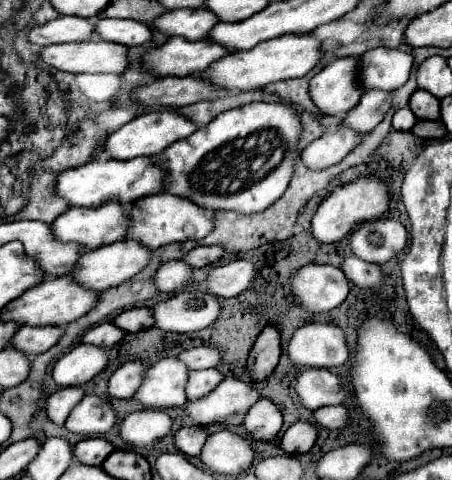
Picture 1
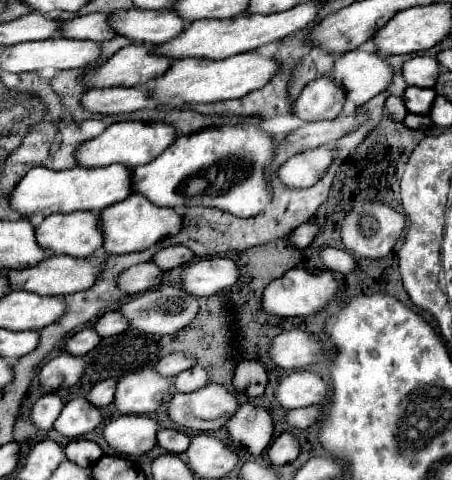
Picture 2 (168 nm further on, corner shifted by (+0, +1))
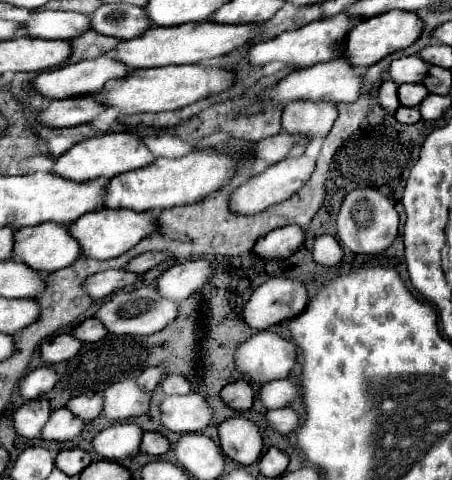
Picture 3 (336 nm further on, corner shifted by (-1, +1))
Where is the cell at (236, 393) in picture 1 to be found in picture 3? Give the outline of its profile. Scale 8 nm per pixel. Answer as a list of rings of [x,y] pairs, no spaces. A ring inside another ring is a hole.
[[[196,394],[168,396],[160,404],[160,424],[170,432],[198,432],[212,422],[208,402]]]

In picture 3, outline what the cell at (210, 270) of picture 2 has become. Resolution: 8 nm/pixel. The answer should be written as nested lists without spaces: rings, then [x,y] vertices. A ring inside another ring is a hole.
[[[186,260],[164,270],[156,280],[156,290],[168,300],[186,300],[212,276],[212,268],[206,260]]]

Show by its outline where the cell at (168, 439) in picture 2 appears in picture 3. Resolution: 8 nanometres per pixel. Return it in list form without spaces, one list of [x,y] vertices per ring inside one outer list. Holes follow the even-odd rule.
[[[144,432],[142,434],[140,452],[150,454],[150,456],[162,456],[168,452],[168,448],[170,448],[170,444],[162,434],[158,434],[158,432]]]

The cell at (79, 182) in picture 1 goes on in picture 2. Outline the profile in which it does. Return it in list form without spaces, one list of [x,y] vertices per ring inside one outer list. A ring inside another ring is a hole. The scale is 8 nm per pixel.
[[[111,164],[103,168],[71,168],[71,170],[49,170],[49,168],[33,168],[27,172],[27,176],[15,186],[9,204],[11,208],[23,216],[35,216],[35,214],[67,214],[75,210],[91,210],[91,212],[101,212],[107,206],[113,206],[117,202],[123,202],[133,194],[131,190],[131,176],[133,170],[123,166],[123,164]]]

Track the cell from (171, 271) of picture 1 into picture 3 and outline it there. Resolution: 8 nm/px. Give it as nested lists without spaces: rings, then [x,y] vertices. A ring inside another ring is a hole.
[[[104,270],[88,276],[84,280],[84,290],[92,300],[100,300],[136,282],[138,282],[138,274],[128,274],[126,270]]]

